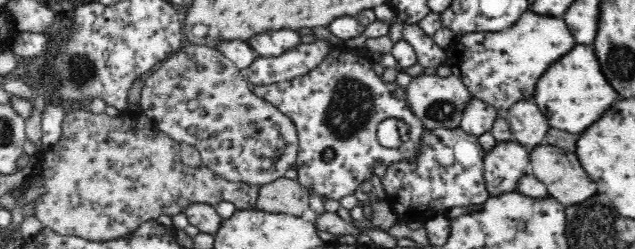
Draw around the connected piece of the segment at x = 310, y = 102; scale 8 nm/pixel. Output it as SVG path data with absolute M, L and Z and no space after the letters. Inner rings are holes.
M331 47L318 66L306 74L255 87L253 93L268 105L277 107L294 123L299 148L293 168L298 171L296 180L310 194L318 194L326 202L355 194L362 182L374 176L376 164L414 166L418 162L425 138L432 130L426 128L412 110L408 87L401 88L395 80L383 82L372 69L371 60L359 52ZM389 118L403 120L409 126L409 139L398 148L384 148L376 135L380 122ZM326 150L334 152L330 162L322 158Z

